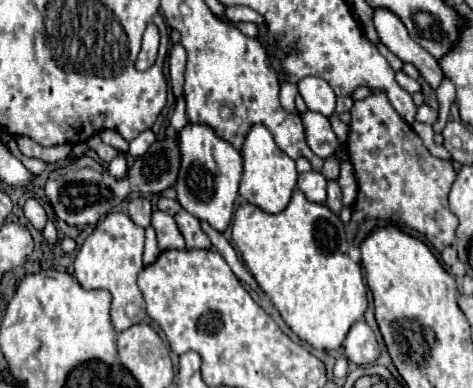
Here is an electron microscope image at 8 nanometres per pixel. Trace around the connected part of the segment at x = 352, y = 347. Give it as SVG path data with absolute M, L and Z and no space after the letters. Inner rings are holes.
M359 320L357 324L353 324L353 328L349 330L349 336L345 338L343 350L349 362L359 366L373 364L379 358L377 338L365 320Z

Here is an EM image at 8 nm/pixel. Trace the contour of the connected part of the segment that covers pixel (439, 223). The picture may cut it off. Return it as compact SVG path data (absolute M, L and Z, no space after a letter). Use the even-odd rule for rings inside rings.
M383 92L371 94L365 100L357 100L351 110L349 138L347 138L349 160L355 170L359 194L353 204L353 218L347 226L347 236L355 238L365 218L393 222L407 226L423 236L437 250L443 252L455 244L457 216L449 210L447 194L455 180L455 170L449 162L435 158L413 134L409 124L397 114ZM407 140L415 140L417 146L405 146Z

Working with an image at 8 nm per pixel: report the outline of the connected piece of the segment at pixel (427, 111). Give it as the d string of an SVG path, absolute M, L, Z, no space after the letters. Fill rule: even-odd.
M423 104L419 110L417 110L417 120L419 122L425 122L425 124L433 124L437 120L437 110L429 108L427 104Z

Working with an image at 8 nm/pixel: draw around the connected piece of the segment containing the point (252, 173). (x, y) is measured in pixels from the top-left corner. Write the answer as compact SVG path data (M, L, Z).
M261 124L253 126L243 144L243 180L239 186L239 194L247 202L259 206L263 212L279 214L281 210L287 208L295 186L297 186L295 162L281 148L277 148L271 132L265 126Z

